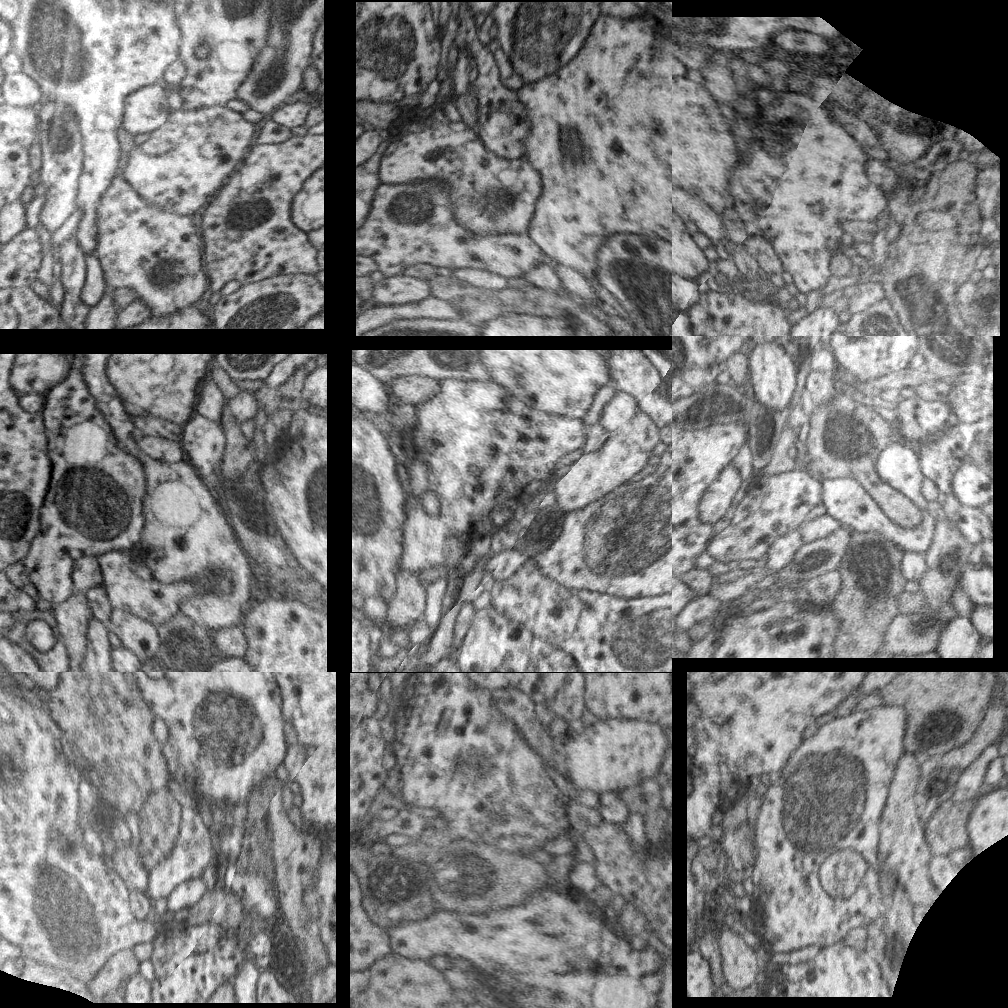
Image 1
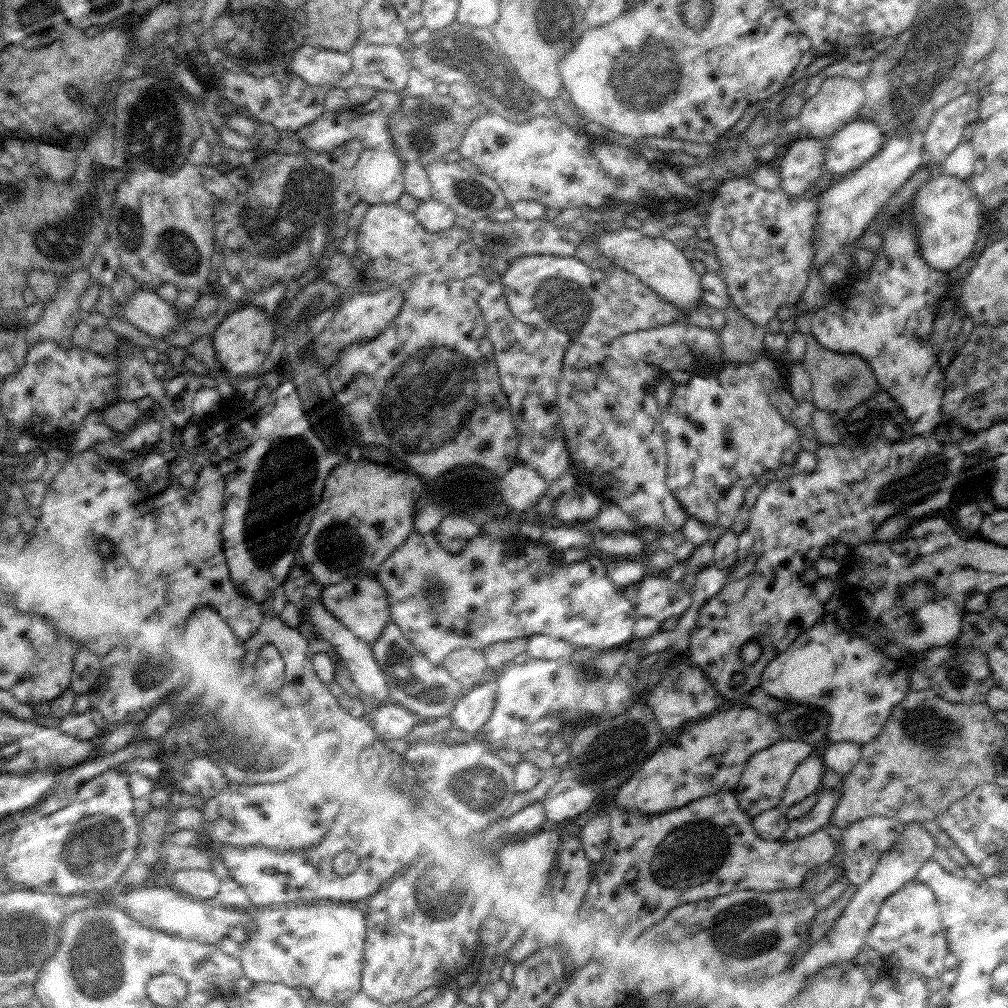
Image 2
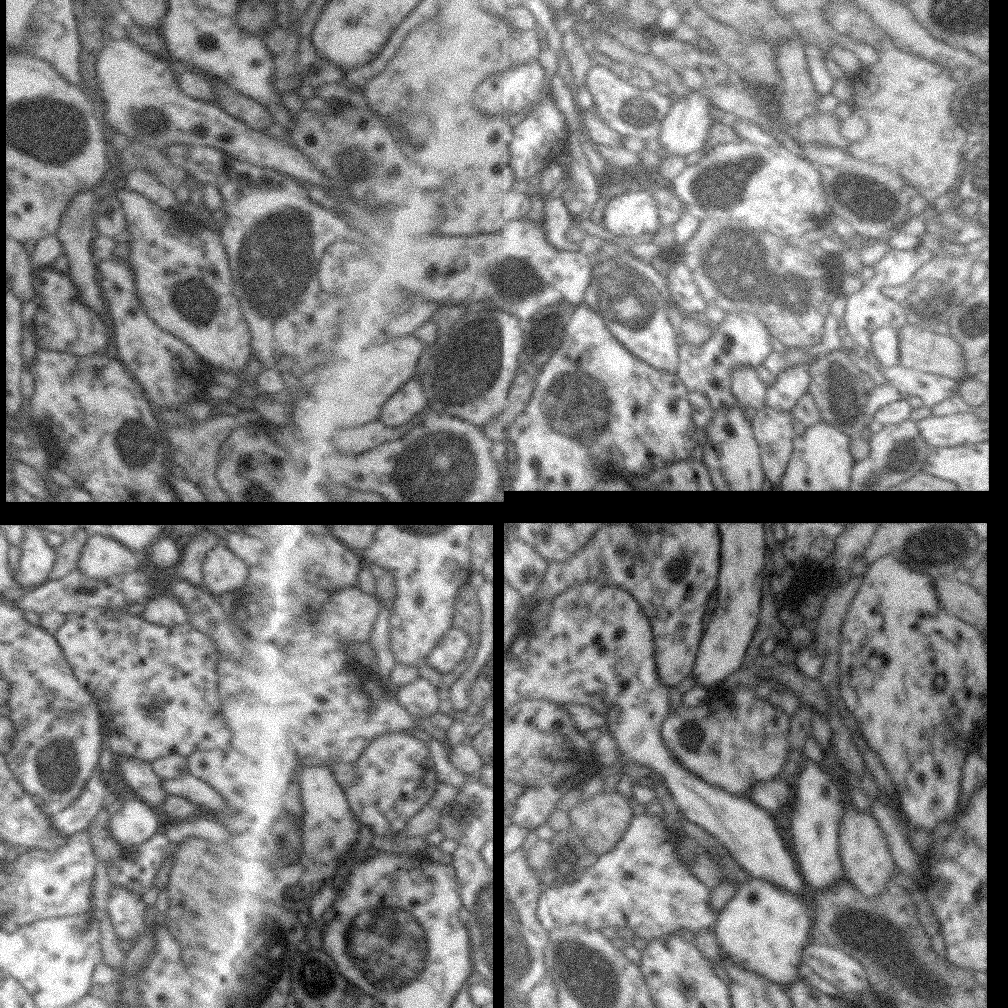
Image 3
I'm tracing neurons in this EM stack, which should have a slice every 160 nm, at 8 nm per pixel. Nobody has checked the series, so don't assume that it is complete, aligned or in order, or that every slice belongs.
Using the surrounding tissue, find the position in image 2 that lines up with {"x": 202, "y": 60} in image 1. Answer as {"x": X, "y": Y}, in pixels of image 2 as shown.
{"x": 182, "y": 987}

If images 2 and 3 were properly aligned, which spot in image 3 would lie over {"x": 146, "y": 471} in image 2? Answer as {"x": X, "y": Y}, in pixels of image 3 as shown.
{"x": 526, "y": 126}

